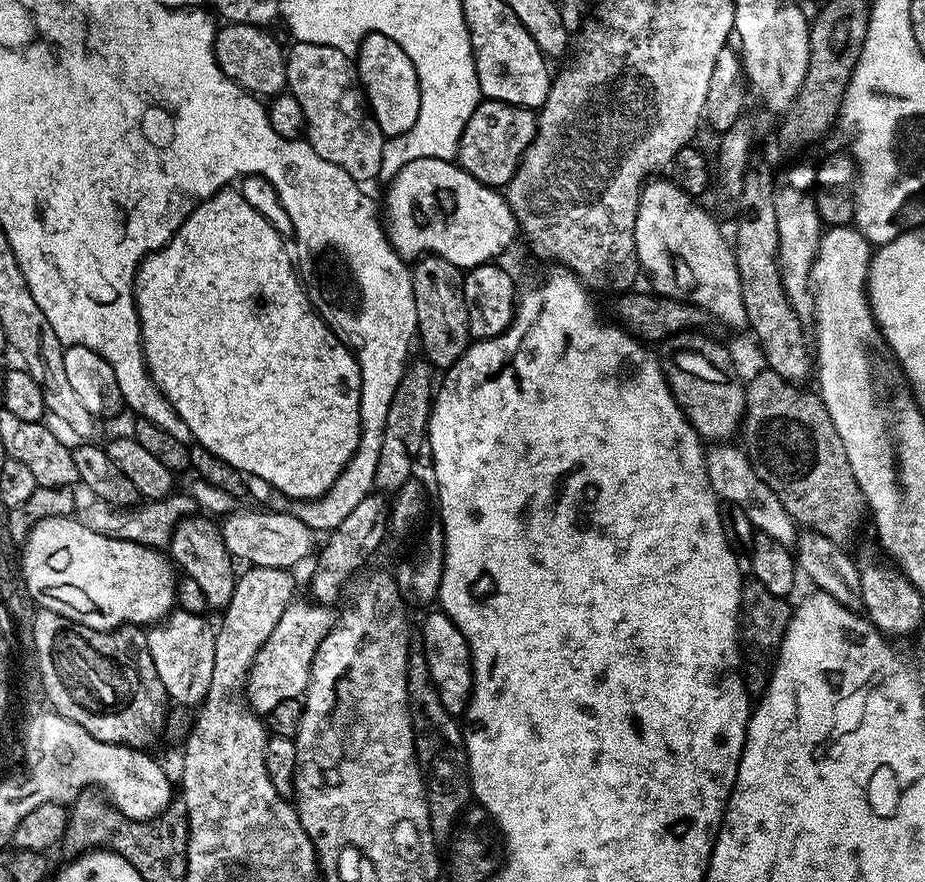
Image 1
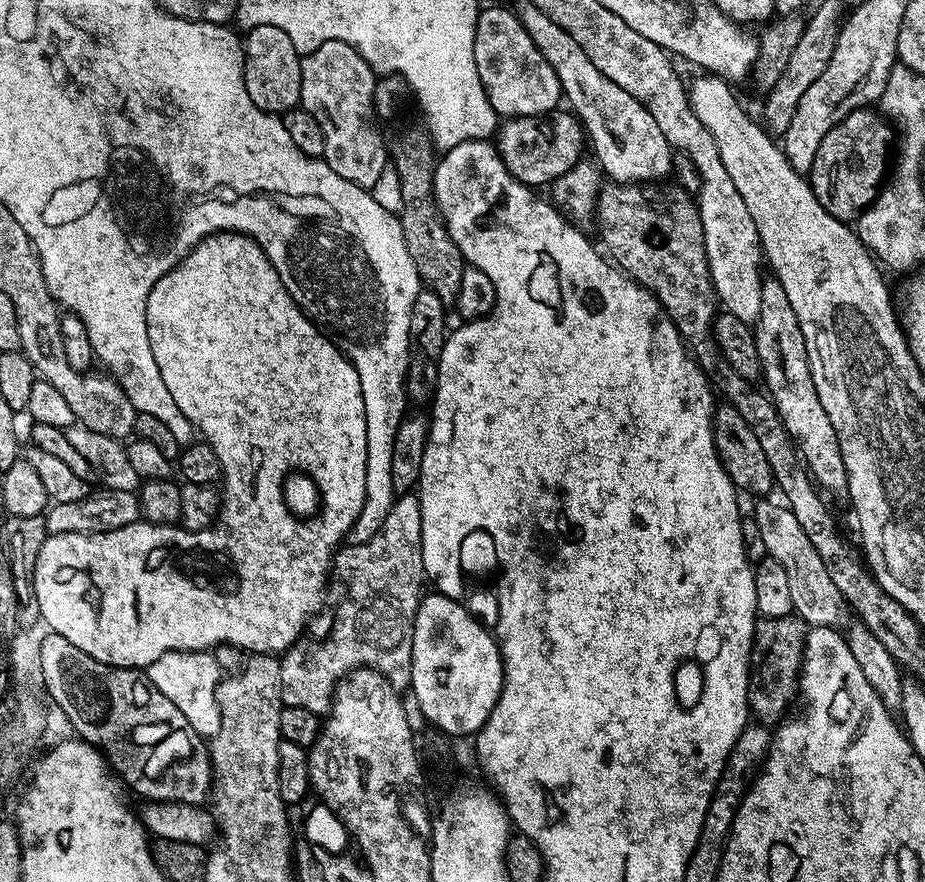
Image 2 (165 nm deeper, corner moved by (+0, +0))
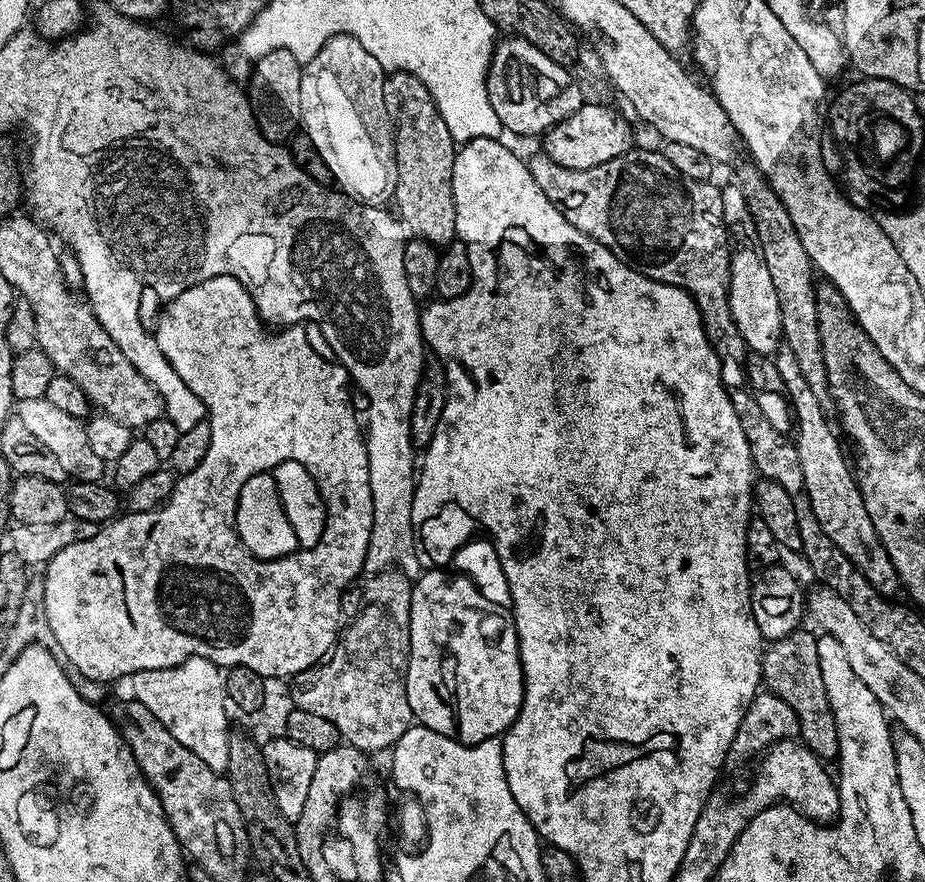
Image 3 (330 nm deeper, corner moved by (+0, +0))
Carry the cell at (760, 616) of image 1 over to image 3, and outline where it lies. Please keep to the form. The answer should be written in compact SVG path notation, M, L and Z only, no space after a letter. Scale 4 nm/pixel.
M797 630L786 634L786 638L771 641L765 647L764 658L760 662L760 675L763 687L778 698L782 698L782 702L786 702L786 706L790 706L790 710L794 710L794 714L798 714L799 739L803 744L816 753L821 760L831 762L831 760L835 761L840 755L838 726L834 722L834 710L830 706L830 698L826 694L826 682L822 682L822 666L818 666L817 633L815 631L812 631L813 633L804 631Z

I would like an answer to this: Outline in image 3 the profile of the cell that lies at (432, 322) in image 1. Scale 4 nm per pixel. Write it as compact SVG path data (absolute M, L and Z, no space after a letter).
M394 72L383 81L382 99L392 117L392 137L396 147L398 186L395 211L405 229L417 240L447 246L457 239L456 199L452 189L454 158L458 145L452 139L438 106L426 86L413 72Z

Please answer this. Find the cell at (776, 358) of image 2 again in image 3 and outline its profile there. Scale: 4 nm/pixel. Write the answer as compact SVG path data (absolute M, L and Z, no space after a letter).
M781 346L777 348L774 359L778 366L778 374L782 374L784 392L786 397L788 396L789 402L792 403L793 414L796 415L794 443L798 450L798 462L802 462L804 489L808 495L810 506L814 510L814 518L818 518L818 526L824 531L826 538L830 538L830 542L834 542L834 546L838 546L838 550L842 550L842 554L846 554L846 558L854 565L857 572L864 577L865 585L871 588L873 593L885 598L895 597L895 592L901 591L902 588L900 575L896 573L896 567L886 550L886 546L882 546L882 542L874 530L874 522L870 522L870 514L866 514L866 506L860 493L857 477L854 472L852 476L851 470L848 469L848 460L844 457L843 446L840 445L841 437L838 435L834 424L834 429L832 429L832 424L828 421L827 414L824 413L825 405L816 397L814 390L810 390L810 382L806 382L802 369L798 366L798 358L794 358L794 354L788 347Z

